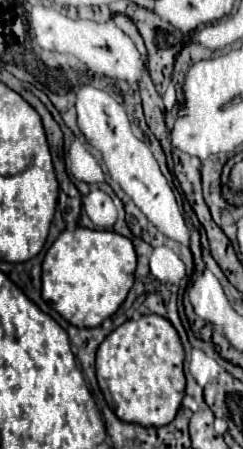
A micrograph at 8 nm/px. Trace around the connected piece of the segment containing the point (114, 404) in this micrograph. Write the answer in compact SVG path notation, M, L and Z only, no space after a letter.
M149 314L115 328L97 350L97 380L109 408L123 422L139 426L169 424L185 396L183 346L171 322Z

